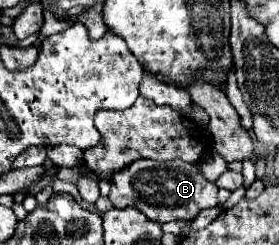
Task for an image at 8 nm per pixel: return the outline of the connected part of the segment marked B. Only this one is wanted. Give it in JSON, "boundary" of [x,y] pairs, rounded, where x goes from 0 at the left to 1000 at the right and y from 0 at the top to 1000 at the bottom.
{"boundary":[[[505,645],[470,661],[462,678],[448,678],[434,702],[405,710],[398,727],[398,784],[391,784],[391,816],[405,824],[412,849],[484,849],[498,865],[513,865],[534,898],[591,914],[591,906],[620,906],[620,898],[692,898],[720,857],[735,849],[763,849],[778,841],[778,759],[763,743],[749,743],[720,694],[713,669],[677,669],[656,653],[606,653],[606,661],[563,661],[563,653],[534,653],[534,645]]]}

